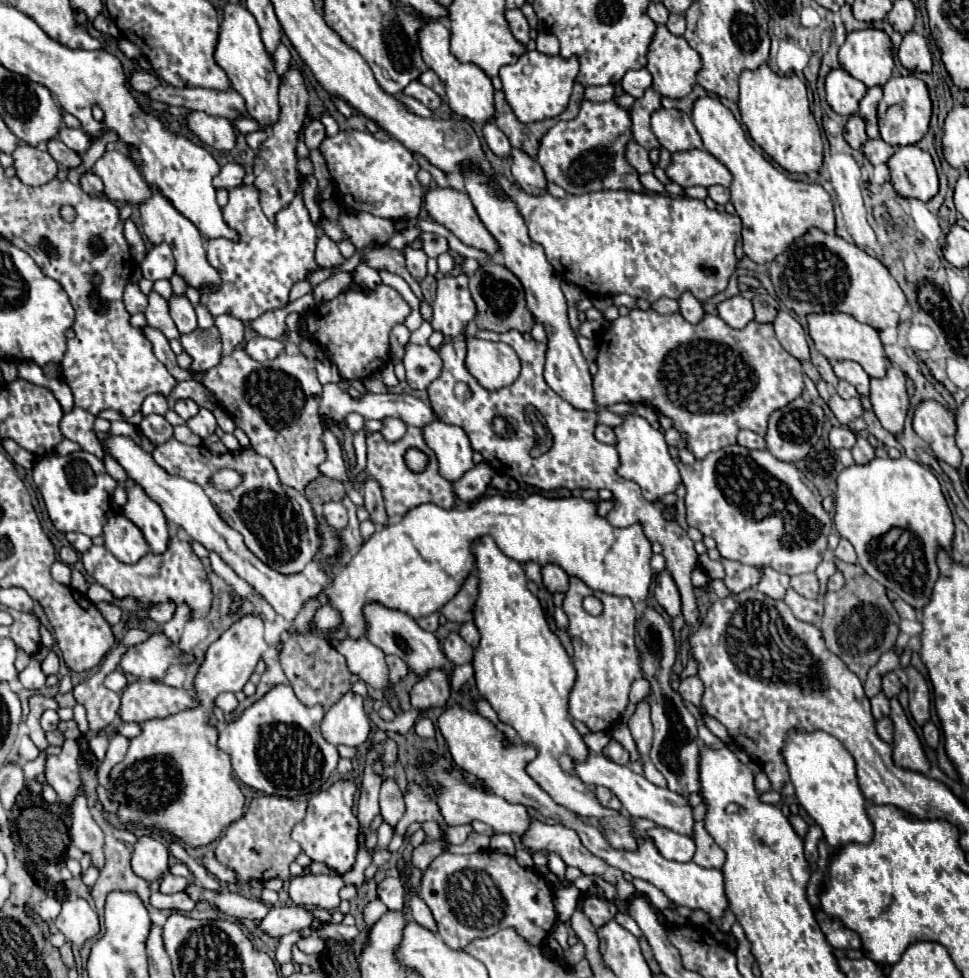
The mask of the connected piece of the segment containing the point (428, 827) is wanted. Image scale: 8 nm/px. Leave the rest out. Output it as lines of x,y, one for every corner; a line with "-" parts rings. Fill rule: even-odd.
424,821
424,823
422,823
422,829
424,829
424,833
426,833
424,841
428,841
428,843
444,837
444,829
442,829
436,821

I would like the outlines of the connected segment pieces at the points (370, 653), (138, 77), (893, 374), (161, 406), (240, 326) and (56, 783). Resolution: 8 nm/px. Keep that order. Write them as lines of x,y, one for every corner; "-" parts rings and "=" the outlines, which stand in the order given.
366,637
362,639
344,639
342,643
334,645
346,659
348,669
356,673
364,683
372,685
374,689
386,689
388,685
388,667
384,661
384,651
376,649
=
136,71
136,73
128,79
128,83
130,83
132,89
146,93
146,91
158,87
158,85
160,85
160,79
158,79
154,73
146,73
146,71
140,71
140,73
138,73
138,71
=
888,365
882,379
870,377
870,403
884,429
898,435
904,429
904,419
908,413
908,395
906,395
906,375
=
154,393
154,395
148,395
142,403
142,413
144,415
150,415
150,413
158,413
158,415
164,415
168,411
168,401
164,395
160,393
=
220,315
214,319
214,325
220,331
220,339
222,339
222,357
230,355
244,339
244,331
246,325
236,319
236,317
228,317
228,315
=
66,741
59,755
46,759
46,783
54,787
64,807
72,807
74,799
80,795
80,747
76,741

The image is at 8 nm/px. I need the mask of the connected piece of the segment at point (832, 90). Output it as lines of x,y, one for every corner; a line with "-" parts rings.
834,69
826,75
826,101
842,117
852,117
858,111
858,103
866,93
866,85
844,69

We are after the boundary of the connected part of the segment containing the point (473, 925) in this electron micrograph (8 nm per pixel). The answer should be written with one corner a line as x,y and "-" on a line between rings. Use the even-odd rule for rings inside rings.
492,849
472,855
438,855
422,875
420,897
434,915
438,935
452,949
464,949
470,941
506,927
514,927
528,943
540,945
558,919
546,879
534,869
520,867
514,857

